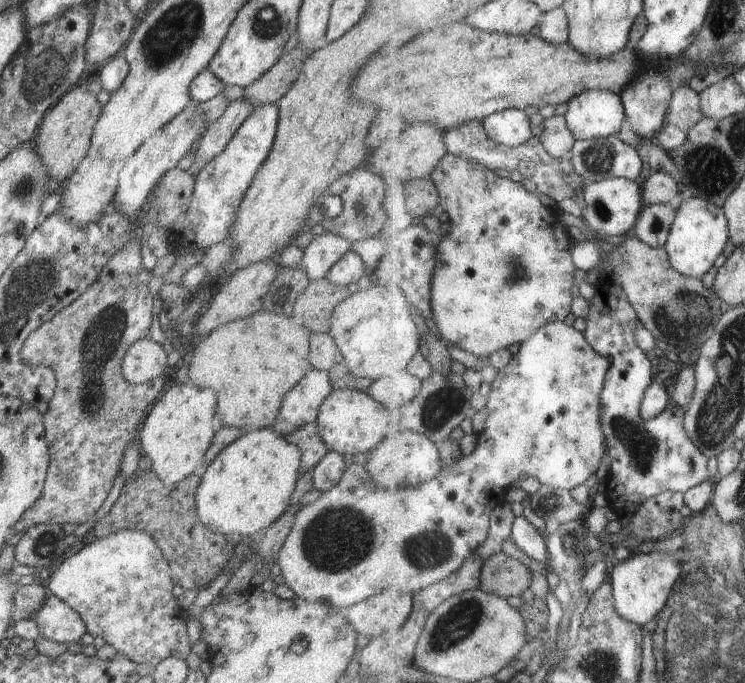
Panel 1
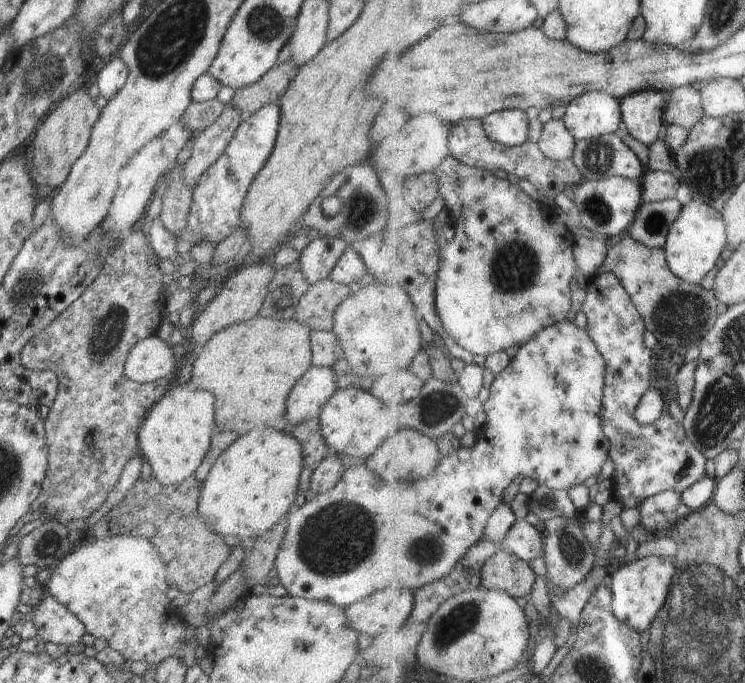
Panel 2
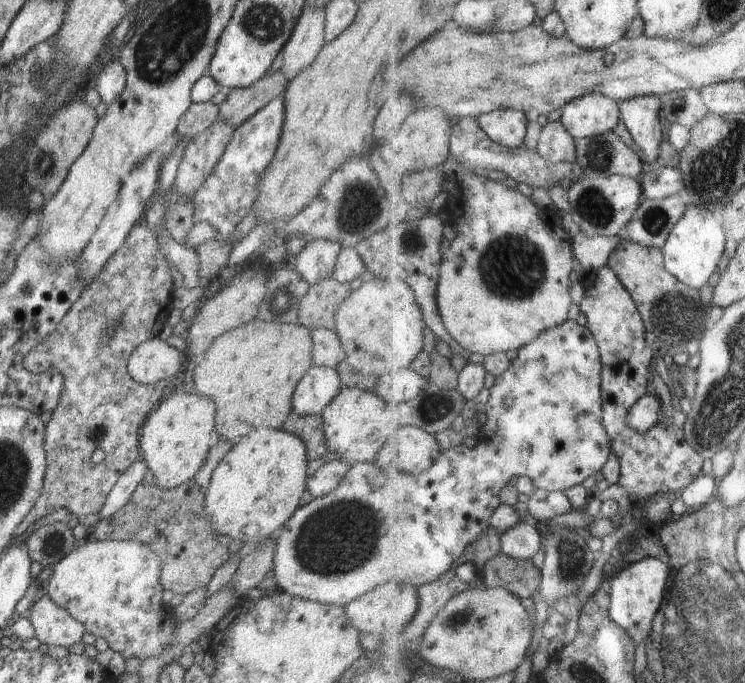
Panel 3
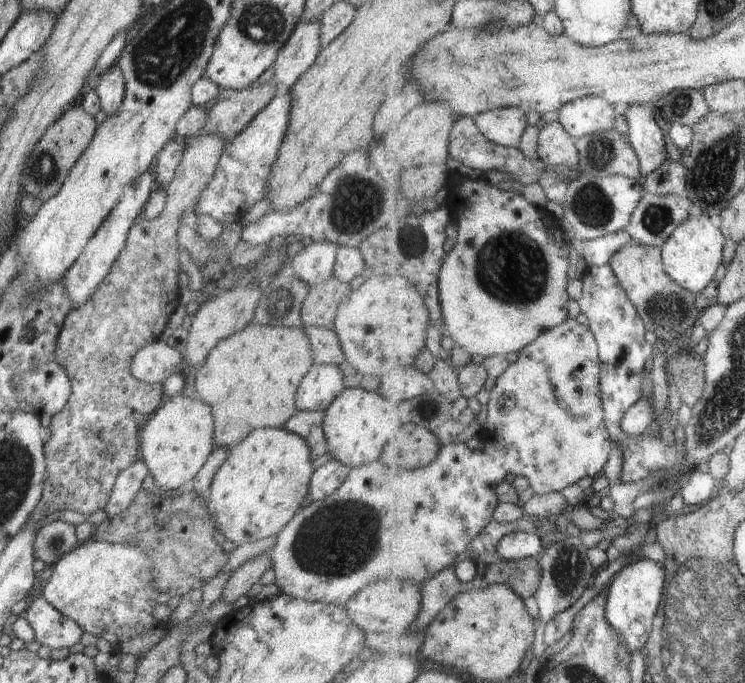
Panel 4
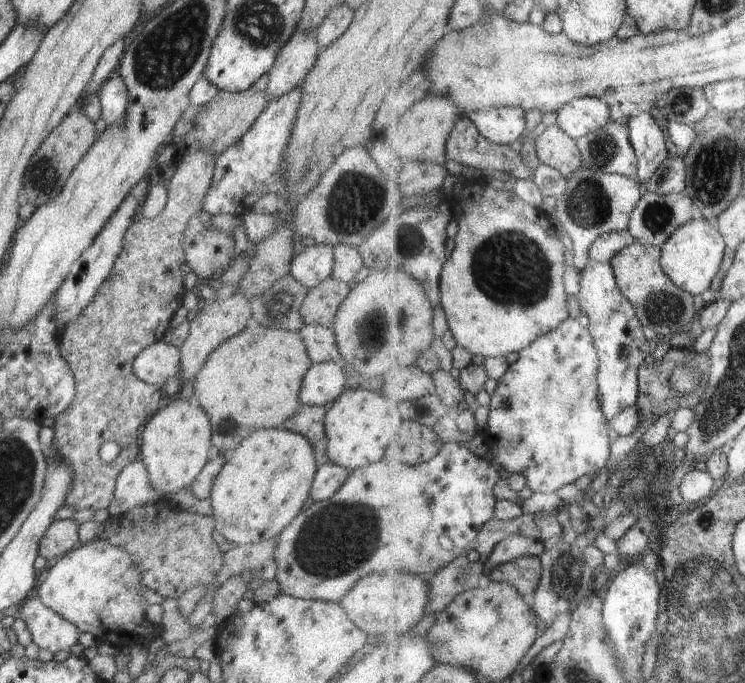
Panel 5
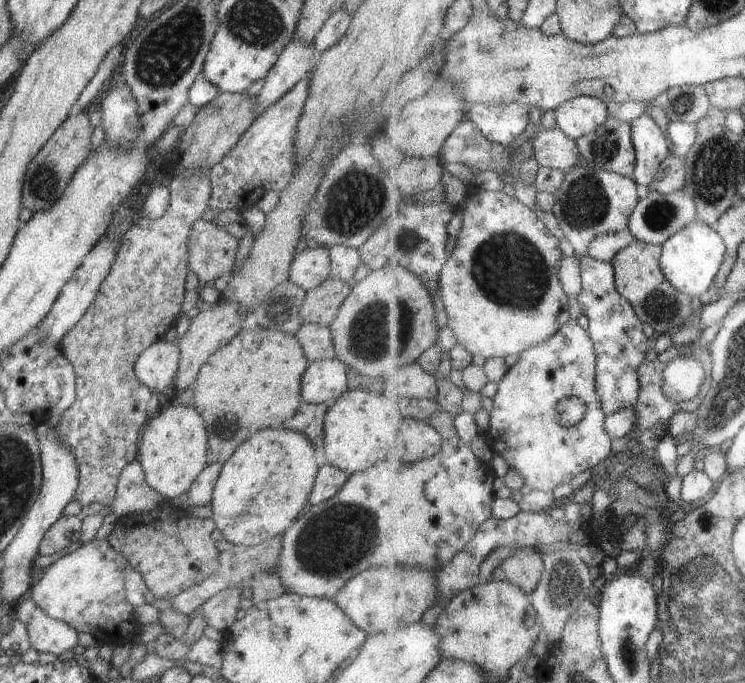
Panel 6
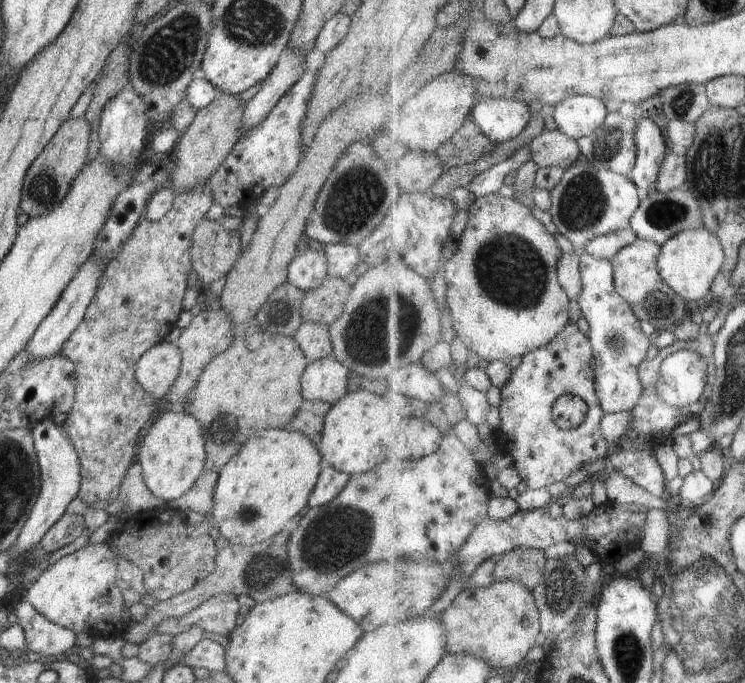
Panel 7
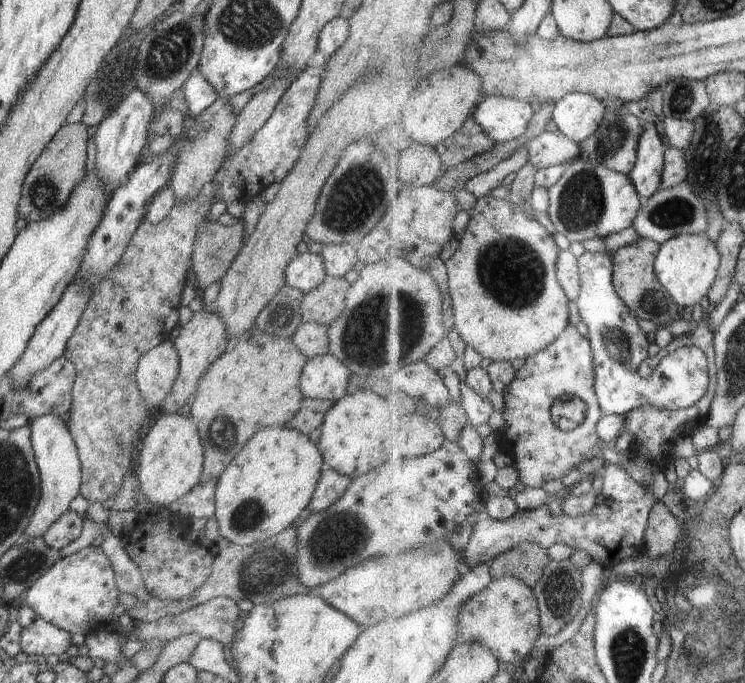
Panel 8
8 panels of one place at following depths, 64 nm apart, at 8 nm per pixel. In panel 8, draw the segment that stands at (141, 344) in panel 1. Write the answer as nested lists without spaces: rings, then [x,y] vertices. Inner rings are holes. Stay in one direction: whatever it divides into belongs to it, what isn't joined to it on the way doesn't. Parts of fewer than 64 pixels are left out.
[[[168,340],[146,351],[138,361],[135,383],[146,408],[161,406],[178,378],[180,360],[175,346]]]

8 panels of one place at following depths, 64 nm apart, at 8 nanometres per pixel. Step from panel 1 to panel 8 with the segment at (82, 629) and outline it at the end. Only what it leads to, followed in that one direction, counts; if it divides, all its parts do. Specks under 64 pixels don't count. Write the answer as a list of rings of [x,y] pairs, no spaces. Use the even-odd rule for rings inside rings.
[[[23,604],[18,607],[18,620],[22,630],[20,646],[24,654],[32,656],[59,656],[64,659],[66,651],[72,646],[72,634],[46,622],[38,616],[30,606]]]

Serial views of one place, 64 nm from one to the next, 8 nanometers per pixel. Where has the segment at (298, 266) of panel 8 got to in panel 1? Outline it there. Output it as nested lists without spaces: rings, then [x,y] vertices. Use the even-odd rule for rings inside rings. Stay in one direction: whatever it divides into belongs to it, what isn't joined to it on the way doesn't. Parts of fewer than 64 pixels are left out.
[[[332,233],[315,235],[303,250],[300,267],[306,271],[310,279],[324,279],[328,271],[352,250],[352,243],[338,235]]]

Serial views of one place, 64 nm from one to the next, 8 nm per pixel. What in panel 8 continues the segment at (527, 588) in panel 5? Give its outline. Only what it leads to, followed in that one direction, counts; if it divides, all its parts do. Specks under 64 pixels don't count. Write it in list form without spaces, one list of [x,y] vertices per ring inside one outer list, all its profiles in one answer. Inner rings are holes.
[[[526,542],[496,557],[491,563],[491,573],[494,579],[519,576],[534,589],[551,561],[546,547]]]

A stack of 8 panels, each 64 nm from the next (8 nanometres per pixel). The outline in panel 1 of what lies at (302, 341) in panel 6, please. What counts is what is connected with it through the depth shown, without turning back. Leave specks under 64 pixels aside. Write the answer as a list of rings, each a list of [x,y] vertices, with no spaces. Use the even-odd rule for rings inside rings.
[[[310,333],[309,336],[309,357],[312,367],[328,372],[332,367],[344,363],[342,353],[330,333]]]

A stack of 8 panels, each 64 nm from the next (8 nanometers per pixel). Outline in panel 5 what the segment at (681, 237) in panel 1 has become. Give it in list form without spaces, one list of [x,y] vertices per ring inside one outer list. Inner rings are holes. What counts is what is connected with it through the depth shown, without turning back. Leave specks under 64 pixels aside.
[[[697,215],[686,227],[666,242],[660,260],[666,274],[681,289],[694,297],[708,292],[712,288],[714,278],[722,271],[727,254],[727,243],[718,227],[714,227],[706,218]]]

